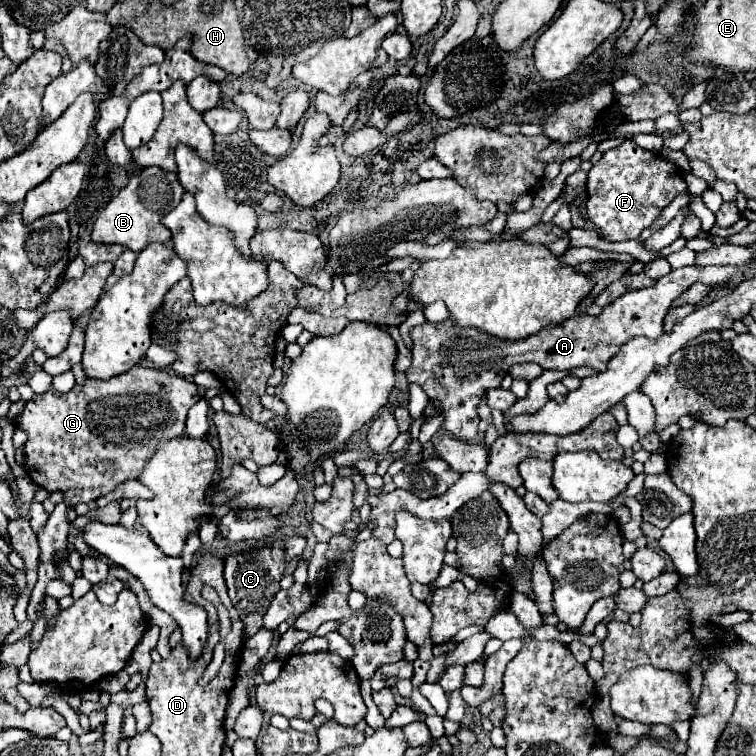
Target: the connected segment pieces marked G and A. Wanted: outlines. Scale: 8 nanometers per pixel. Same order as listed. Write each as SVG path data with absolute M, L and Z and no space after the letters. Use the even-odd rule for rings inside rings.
M135 365L131 371L111 377L107 381L87 379L85 385L75 385L69 393L47 391L35 395L17 417L15 425L25 429L29 439L25 443L25 471L31 481L49 493L61 491L63 501L69 507L77 503L97 501L111 493L119 483L127 479L139 479L145 463L155 455L159 441L169 441L185 433L187 411L205 397L205 389L171 373L153 369L147 365Z
M697 265L681 267L671 271L667 277L661 277L653 287L639 289L625 293L611 305L603 307L603 311L597 317L591 315L573 315L571 319L565 319L559 325L547 325L539 333L533 333L519 341L505 341L499 337L493 337L485 331L473 327L461 327L451 317L445 319L441 325L425 323L419 327L413 327L410 337L413 341L412 363L407 369L407 381L417 383L431 401L439 401L443 409L443 425L441 429L449 435L461 439L461 441L473 441L477 437L477 425L479 425L479 413L477 407L483 399L483 393L487 389L495 389L501 385L503 377L509 373L511 365L515 363L537 363L543 369L557 369L557 371L569 371L573 367L591 367L595 371L605 371L609 355L599 355L601 349L623 345L631 337L643 335L649 339L657 339L659 333L663 333L663 317L667 315L671 303L693 283L727 283L735 277L739 279L745 273L747 267L735 267L735 265L723 265L723 267L707 267L699 269ZM475 371L475 395L465 395L469 391L469 375Z

